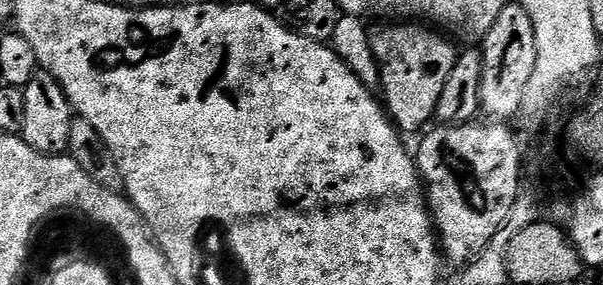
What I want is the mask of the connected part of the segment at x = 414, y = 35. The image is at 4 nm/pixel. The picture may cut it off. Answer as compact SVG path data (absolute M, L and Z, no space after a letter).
M413 21L374 23L369 27L369 40L381 74L383 106L398 132L420 132L434 122L443 85L447 85L447 77L451 77L451 69L457 64L458 48L453 48L440 30Z

